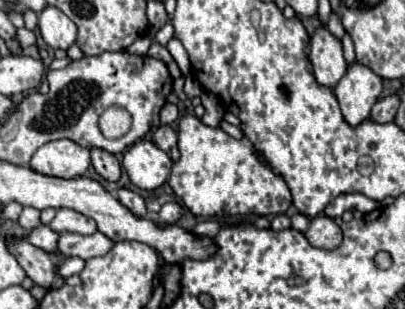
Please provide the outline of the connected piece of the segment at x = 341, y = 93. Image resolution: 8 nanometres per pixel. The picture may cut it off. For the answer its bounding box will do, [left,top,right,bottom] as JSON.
[335,62,383,126]

